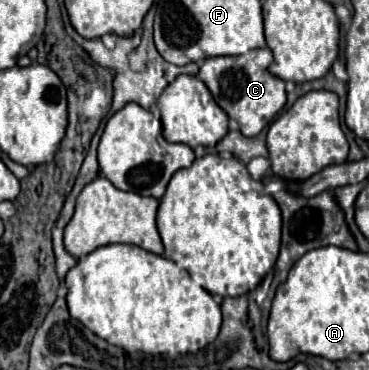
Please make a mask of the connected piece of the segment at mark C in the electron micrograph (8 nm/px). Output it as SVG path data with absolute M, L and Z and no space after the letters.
M262 47L238 57L210 57L200 65L198 77L206 83L212 97L228 113L228 117L238 121L240 131L246 137L258 135L266 125L274 121L274 117L286 105L284 81L268 71L270 63L272 51L268 47Z

